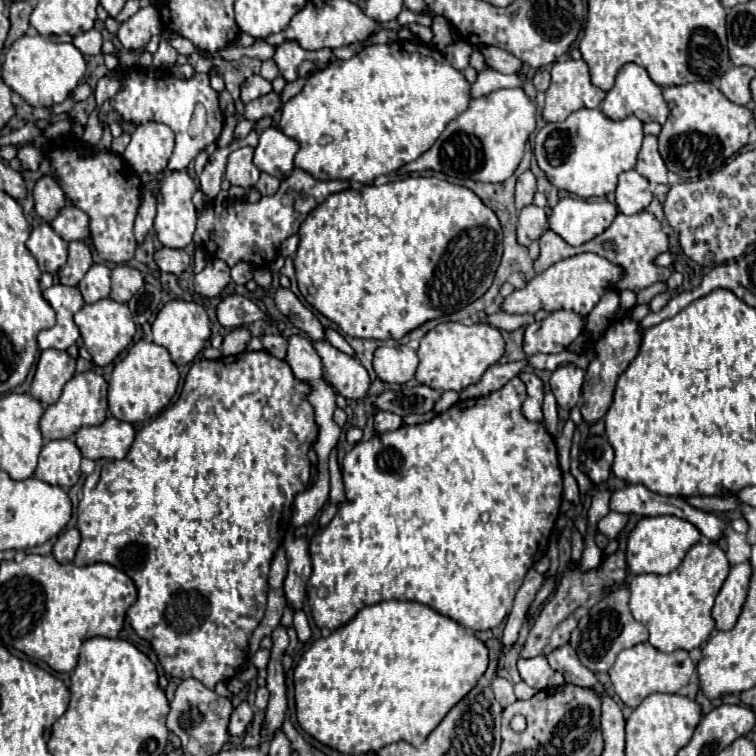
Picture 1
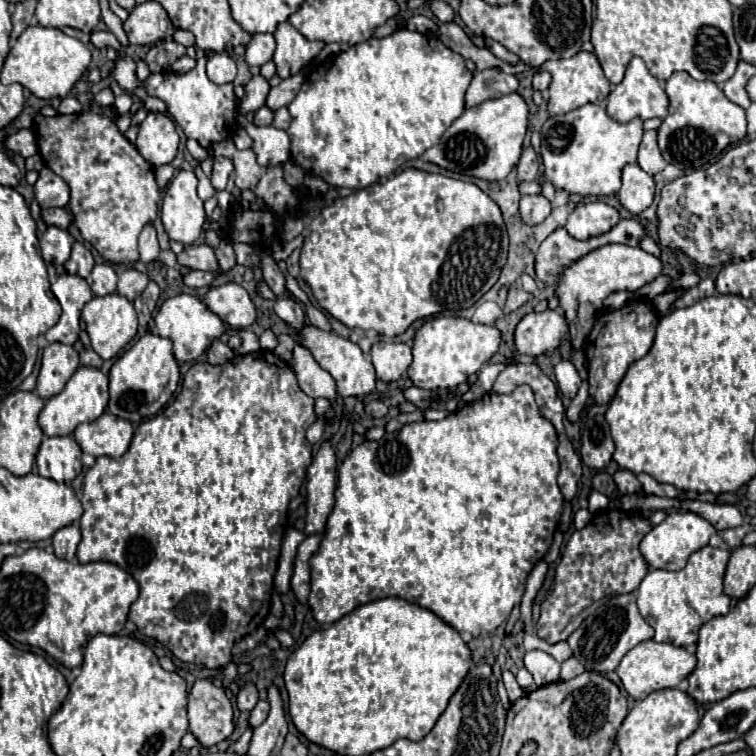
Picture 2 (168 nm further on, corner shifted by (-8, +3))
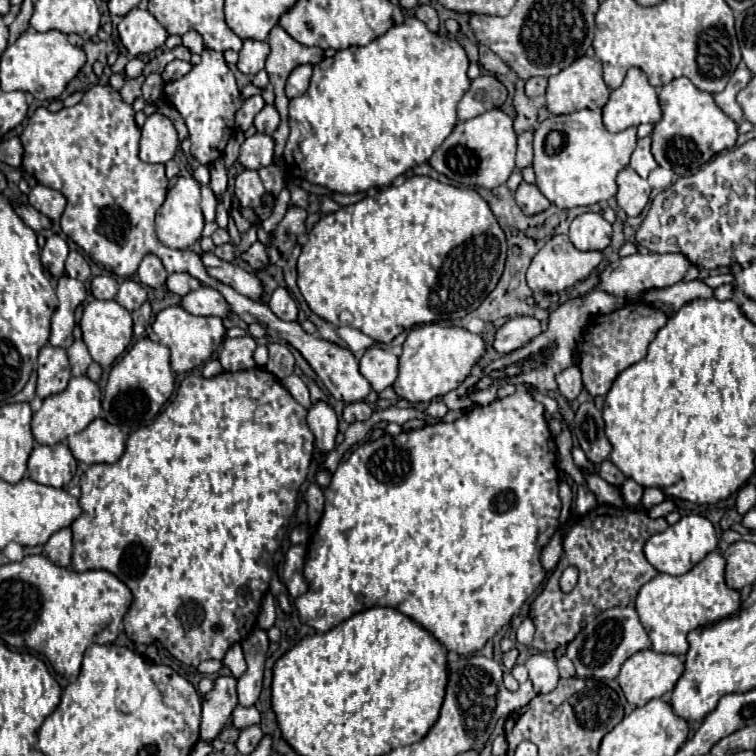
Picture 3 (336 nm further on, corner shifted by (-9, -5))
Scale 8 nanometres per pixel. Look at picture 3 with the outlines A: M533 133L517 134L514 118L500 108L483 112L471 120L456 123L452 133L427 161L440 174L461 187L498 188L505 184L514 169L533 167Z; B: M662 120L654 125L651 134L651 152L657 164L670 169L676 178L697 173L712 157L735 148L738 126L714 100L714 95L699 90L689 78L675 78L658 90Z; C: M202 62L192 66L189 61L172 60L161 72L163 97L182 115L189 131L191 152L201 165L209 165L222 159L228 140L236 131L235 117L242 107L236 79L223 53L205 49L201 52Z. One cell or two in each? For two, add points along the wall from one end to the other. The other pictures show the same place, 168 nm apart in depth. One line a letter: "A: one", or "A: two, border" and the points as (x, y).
A: two, border (519, 135), (516, 141), (516, 153), (514, 156), (514, 163), (517, 168)
B: one
C: two, border (193, 67), (177, 79), (167, 81), (164, 84)

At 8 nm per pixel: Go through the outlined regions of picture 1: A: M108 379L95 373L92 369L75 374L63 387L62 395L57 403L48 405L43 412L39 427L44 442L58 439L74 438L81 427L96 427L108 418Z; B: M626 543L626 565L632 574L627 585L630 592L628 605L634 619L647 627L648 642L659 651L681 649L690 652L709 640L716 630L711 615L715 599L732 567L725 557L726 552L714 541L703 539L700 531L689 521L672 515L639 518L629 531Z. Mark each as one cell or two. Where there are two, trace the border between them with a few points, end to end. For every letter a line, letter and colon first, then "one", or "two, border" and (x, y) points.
A: one
B: two, border (702, 539), (684, 555), (679, 566), (667, 574), (640, 573), (632, 576)

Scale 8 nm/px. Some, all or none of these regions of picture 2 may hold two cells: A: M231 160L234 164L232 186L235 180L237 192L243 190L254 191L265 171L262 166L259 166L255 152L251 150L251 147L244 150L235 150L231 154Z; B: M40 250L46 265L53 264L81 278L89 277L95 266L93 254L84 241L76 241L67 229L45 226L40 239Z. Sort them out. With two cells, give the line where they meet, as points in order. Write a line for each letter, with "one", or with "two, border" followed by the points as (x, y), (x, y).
A: one
B: two, border (75, 240), (72, 243), (69, 256), (64, 261), (63, 268)

